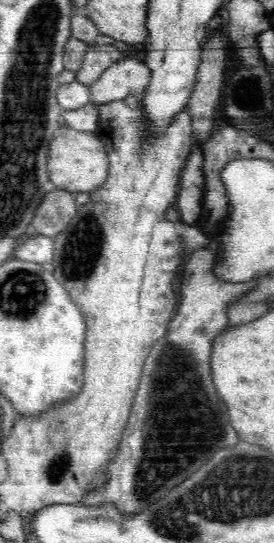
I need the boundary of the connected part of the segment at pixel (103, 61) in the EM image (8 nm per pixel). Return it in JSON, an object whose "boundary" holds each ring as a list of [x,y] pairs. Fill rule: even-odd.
{"boundary":[[[98,45],[96,50],[88,50],[80,70],[75,72],[75,80],[92,86],[96,82],[104,70],[108,70],[115,62],[127,58],[121,51],[113,45]]]}

